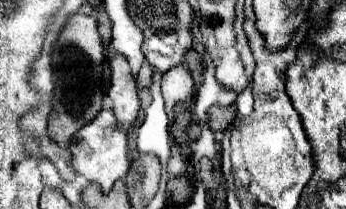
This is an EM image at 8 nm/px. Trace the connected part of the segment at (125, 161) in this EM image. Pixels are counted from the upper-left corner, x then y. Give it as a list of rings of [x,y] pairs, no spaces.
[[[101,110],[89,124],[85,124],[73,138],[69,146],[71,166],[77,174],[87,178],[91,184],[97,184],[101,192],[109,192],[117,180],[123,180],[129,170],[129,146],[127,134],[117,126],[111,110]]]

